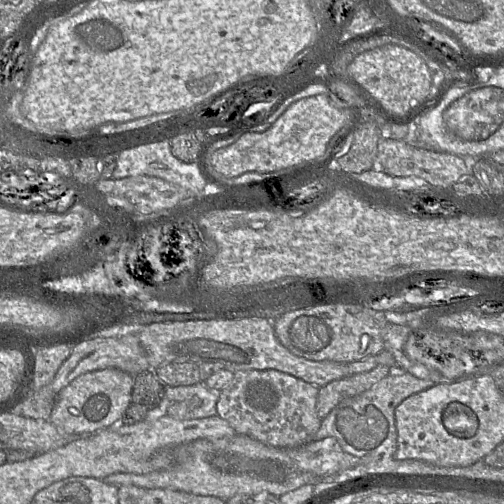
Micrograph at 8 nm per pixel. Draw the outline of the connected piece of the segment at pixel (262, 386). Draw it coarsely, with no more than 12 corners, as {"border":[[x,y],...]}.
{"border":[[269,370],[234,373],[217,415],[279,449],[314,440],[319,388]]}

